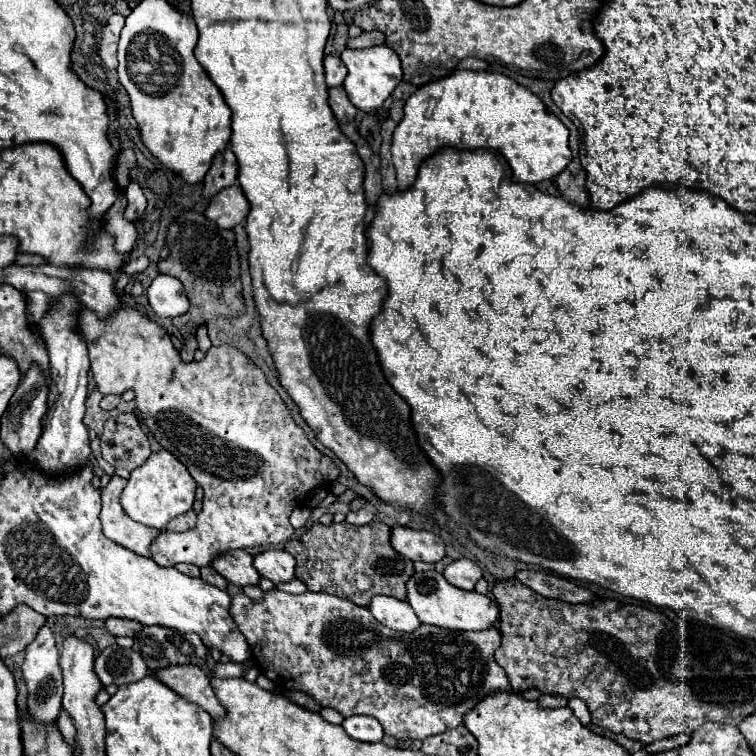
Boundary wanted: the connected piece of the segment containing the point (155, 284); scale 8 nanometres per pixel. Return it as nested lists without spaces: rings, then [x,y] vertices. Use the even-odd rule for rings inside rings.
[[[159,274],[151,282],[147,294],[149,294],[149,304],[153,312],[161,318],[183,316],[189,310],[189,298],[185,294],[183,284],[171,276]]]

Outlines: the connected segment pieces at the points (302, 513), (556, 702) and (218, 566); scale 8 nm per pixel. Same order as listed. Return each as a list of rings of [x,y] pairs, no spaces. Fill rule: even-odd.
[[[299,506],[297,507],[289,517],[289,521],[291,525],[295,529],[299,529],[304,527],[307,520],[310,518],[312,514],[312,509],[308,506]]]
[[[543,694],[541,698],[539,698],[539,704],[541,706],[545,706],[545,708],[561,708],[561,706],[567,706],[567,698],[563,698],[563,696],[553,696],[553,694]]]
[[[247,550],[223,552],[213,558],[211,568],[239,588],[247,584],[259,584],[259,572],[253,568],[253,556]]]

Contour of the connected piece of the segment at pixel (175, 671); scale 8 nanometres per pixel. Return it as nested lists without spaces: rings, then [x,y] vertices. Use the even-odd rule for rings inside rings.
[[[191,664],[167,666],[167,668],[155,670],[155,678],[161,680],[171,690],[175,690],[185,700],[201,706],[213,718],[221,718],[225,714],[225,710],[221,708],[211,684],[209,684],[209,676],[201,668],[191,666]]]

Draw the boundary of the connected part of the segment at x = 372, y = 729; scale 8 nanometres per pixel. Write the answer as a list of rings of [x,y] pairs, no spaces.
[[[349,716],[343,720],[345,732],[361,742],[381,742],[383,728],[373,716]]]

